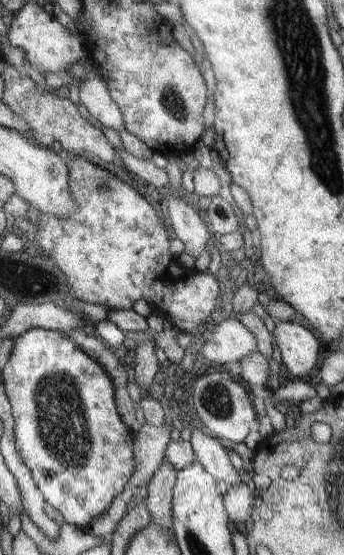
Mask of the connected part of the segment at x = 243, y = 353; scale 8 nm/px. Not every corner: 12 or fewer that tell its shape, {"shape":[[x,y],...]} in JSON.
{"shape":[[235,317],[214,325],[203,342],[206,361],[240,361],[256,338]]}

